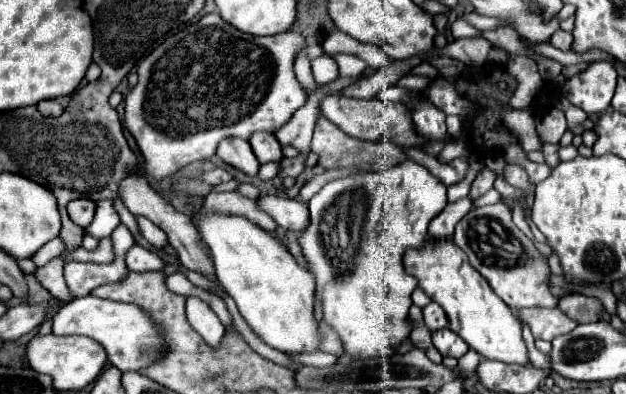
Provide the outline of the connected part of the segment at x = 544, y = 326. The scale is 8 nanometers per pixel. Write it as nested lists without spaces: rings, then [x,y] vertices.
[[[532,307],[532,309],[522,309],[520,319],[530,325],[532,335],[544,341],[552,341],[554,337],[562,333],[570,333],[578,323],[572,321],[566,313],[562,313],[558,307],[554,309],[542,309],[542,307]]]

